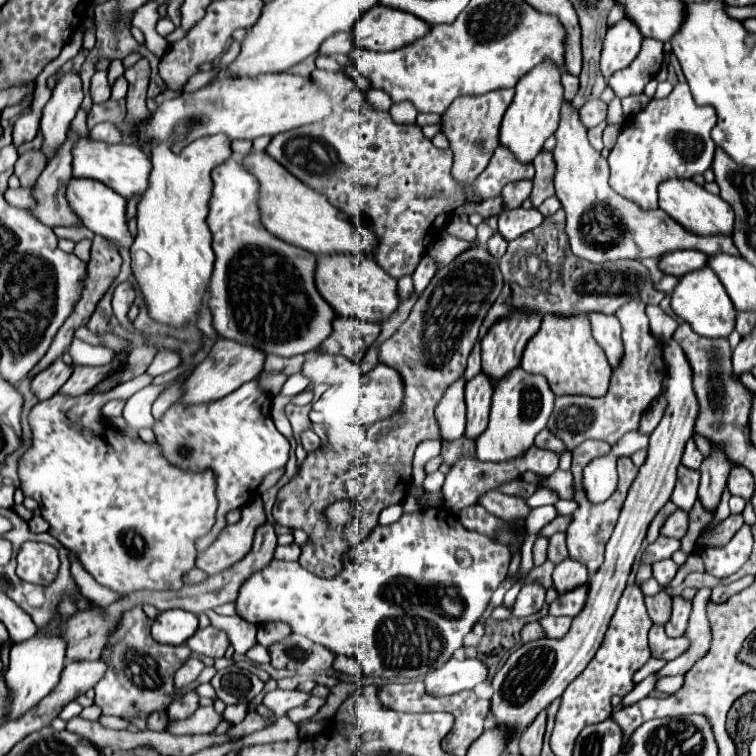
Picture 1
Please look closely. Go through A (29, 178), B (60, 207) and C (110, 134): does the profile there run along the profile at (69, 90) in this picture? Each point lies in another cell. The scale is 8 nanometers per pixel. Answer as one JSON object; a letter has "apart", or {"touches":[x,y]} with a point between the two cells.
{"A":{"touches":[44,153]},"B":{"touches":[65,137]},"C":"apart"}

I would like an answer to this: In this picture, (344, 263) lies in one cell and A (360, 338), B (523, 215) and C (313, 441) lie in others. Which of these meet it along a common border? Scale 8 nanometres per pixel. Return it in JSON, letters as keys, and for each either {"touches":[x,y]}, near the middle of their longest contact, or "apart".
{"A":{"touches":[360,319]},"B":"apart","C":"apart"}

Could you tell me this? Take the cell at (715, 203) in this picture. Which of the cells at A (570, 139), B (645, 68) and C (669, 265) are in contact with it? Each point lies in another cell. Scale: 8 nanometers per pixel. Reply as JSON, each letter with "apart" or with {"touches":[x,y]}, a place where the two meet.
{"A":{"touches":[687,229]},"B":"apart","C":"apart"}

